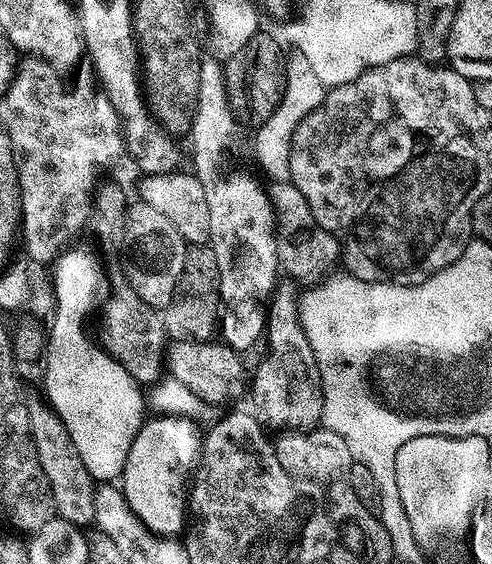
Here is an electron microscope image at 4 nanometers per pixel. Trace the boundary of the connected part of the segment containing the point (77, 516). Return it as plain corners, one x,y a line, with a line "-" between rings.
30,401
28,408
39,464
43,464
43,472
49,481
56,517
66,518
67,521
74,522
76,526
82,528
88,527
93,522
95,512
93,503
95,479
87,472
83,464
83,456
79,456
79,448
75,448
67,428
60,418
55,416
55,411
49,402

